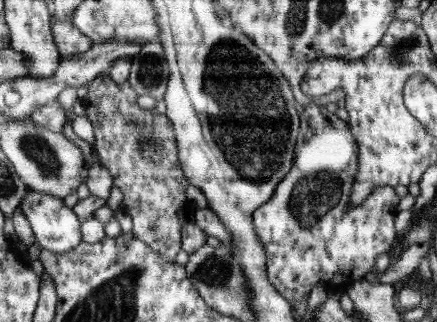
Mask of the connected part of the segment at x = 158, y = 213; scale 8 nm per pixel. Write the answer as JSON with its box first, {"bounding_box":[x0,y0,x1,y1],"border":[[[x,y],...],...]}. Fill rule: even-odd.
{"bounding_box":[81,73,189,262],"border":[[[107,73],[97,75],[97,78],[81,91],[83,92],[81,101],[87,113],[86,119],[93,125],[95,131],[94,149],[101,165],[112,175],[114,185],[123,192],[125,198],[121,209],[132,219],[132,234],[137,239],[144,240],[153,251],[160,252],[166,260],[175,262],[175,255],[181,247],[181,225],[183,225],[183,221],[177,217],[177,211],[189,205],[185,194],[185,188],[189,183],[182,165],[177,163],[175,139],[178,137],[173,137],[169,119],[165,114],[155,115],[153,110],[139,109],[136,89],[133,89],[128,82],[117,84]]]}

